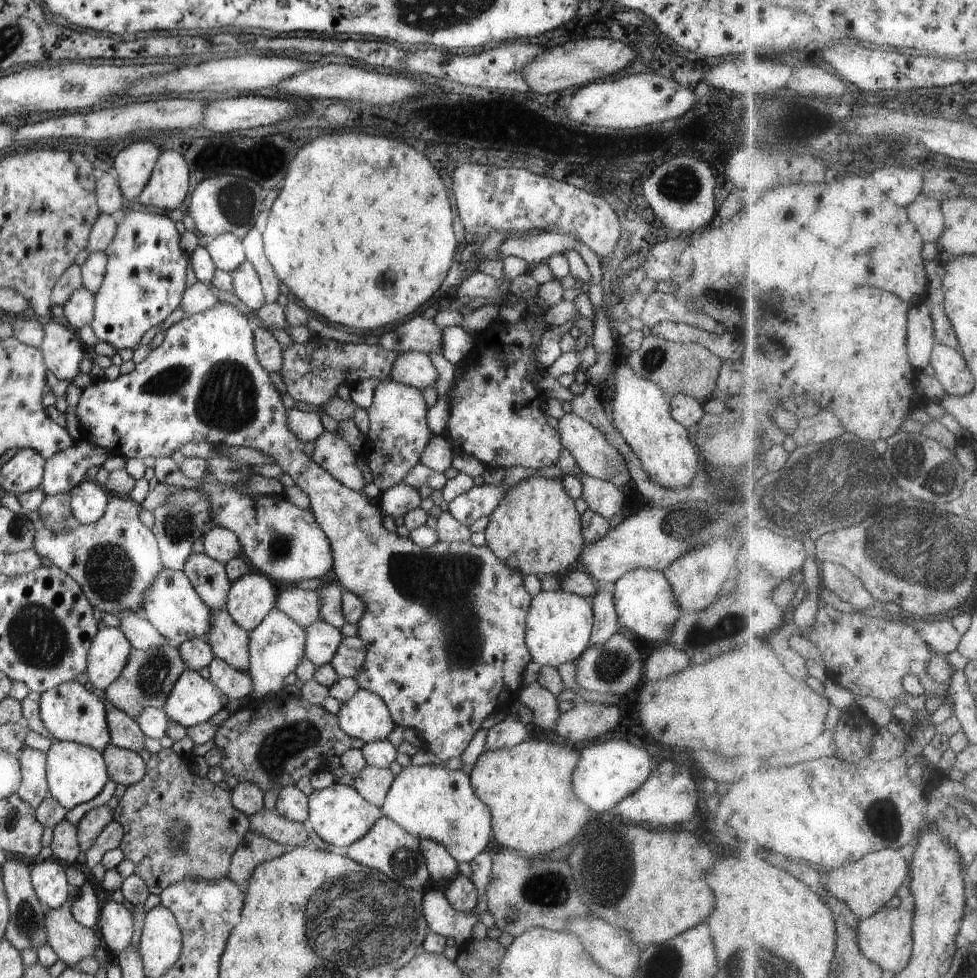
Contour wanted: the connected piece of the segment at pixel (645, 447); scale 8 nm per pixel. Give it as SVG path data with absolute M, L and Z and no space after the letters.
M623 358L618 360L613 372L612 417L616 430L654 482L664 488L688 486L698 472L698 450L692 443L689 429L672 418L670 399L657 384L640 378Z

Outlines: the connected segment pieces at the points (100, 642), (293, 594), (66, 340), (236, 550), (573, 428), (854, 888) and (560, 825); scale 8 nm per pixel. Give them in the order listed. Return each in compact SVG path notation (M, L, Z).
M118 627L100 628L87 654L88 686L101 695L124 670L132 648Z
M293 586L278 594L275 607L280 612L288 614L302 628L306 628L312 622L321 620L320 604L322 604L322 600L320 600L320 594L316 594L316 591Z
M43 321L44 338L40 352L44 364L58 378L72 382L80 374L80 362L84 358L84 343L79 335L62 324Z
M211 526L203 537L202 546L210 558L226 564L236 556L241 556L242 544L233 531L219 526Z
M570 412L570 414L565 413L557 421L556 429L559 431L559 438L563 448L570 451L582 472L587 476L611 482L618 488L625 486L630 481L631 476L626 461L616 451L616 448L606 440L604 434L592 423L586 422L586 420L580 418L576 413Z
M883 850L869 854L860 862L850 862L846 866L829 870L829 873L823 876L822 882L826 883L828 890L831 890L836 898L849 904L861 919L867 919L888 906L888 902L898 895L908 880L910 866L902 850Z
M528 738L512 747L486 750L475 762L469 777L472 790L491 812L493 839L507 849L522 852L523 855L540 856L554 852L556 848L574 840L590 822L592 810L574 794L572 774L580 758L579 746L566 746Z

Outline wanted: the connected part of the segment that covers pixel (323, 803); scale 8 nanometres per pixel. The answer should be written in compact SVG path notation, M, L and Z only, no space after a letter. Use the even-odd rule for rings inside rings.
M331 784L322 790L313 790L308 796L309 815L306 823L324 842L341 850L352 846L362 838L384 816L381 807L366 802L366 799L351 785Z

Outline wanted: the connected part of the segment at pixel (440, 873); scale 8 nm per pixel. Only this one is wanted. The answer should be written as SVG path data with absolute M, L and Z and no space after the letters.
M420 838L420 851L424 857L430 878L438 886L450 884L458 876L458 861L454 860L445 846Z

